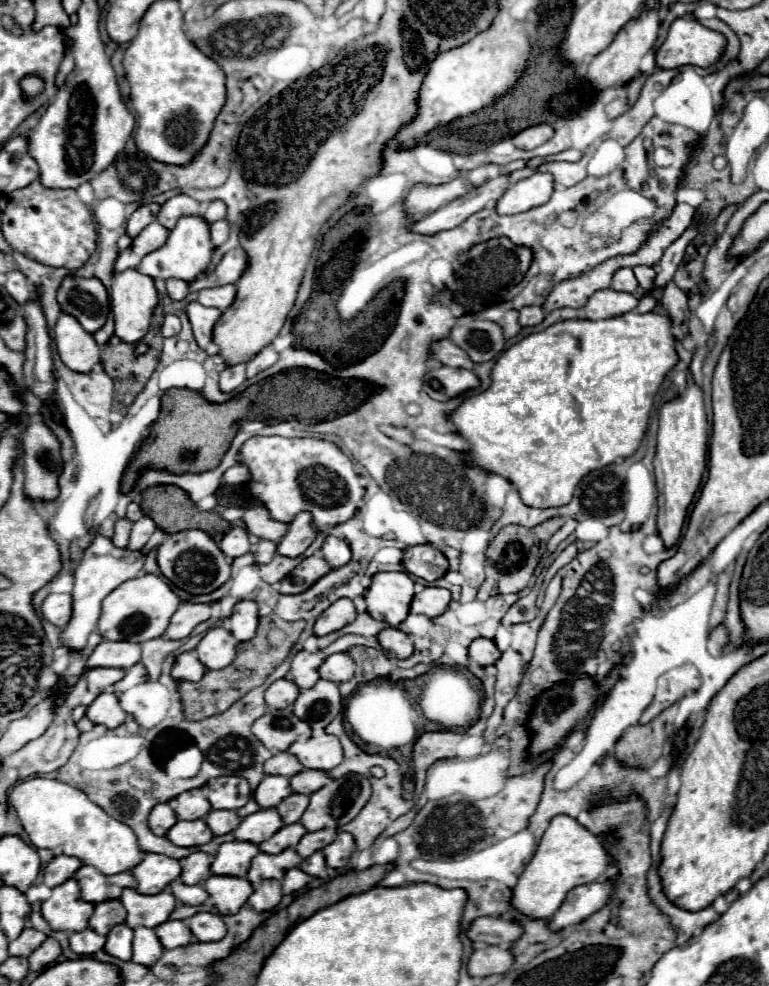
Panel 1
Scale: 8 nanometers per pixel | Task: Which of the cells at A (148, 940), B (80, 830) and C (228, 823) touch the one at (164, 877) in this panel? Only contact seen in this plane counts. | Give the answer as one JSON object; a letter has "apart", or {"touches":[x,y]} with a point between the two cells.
{"A":"apart","B":{"touches":[139,862]},"C":"apart"}

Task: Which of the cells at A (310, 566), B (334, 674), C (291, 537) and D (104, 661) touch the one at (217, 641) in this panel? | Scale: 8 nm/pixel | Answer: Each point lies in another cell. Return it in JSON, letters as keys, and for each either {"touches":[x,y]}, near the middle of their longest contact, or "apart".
{"A":"apart","B":"apart","C":"apart","D":"apart"}

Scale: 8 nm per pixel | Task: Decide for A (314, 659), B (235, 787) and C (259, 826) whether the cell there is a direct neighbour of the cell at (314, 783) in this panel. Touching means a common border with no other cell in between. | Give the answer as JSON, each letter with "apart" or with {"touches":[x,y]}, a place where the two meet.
{"A":"apart","B":"apart","C":"apart"}

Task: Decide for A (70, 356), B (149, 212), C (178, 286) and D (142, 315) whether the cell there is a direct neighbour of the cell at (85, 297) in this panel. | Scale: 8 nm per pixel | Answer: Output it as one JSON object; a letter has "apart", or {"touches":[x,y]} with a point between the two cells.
{"A":{"touches":[78,321]},"B":"apart","C":"apart","D":{"touches":[109,302]}}

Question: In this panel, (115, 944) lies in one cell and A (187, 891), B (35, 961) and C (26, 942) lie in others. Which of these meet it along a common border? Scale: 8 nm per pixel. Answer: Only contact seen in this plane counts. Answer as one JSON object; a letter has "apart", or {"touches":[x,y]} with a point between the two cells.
{"A":"apart","B":"apart","C":"apart"}

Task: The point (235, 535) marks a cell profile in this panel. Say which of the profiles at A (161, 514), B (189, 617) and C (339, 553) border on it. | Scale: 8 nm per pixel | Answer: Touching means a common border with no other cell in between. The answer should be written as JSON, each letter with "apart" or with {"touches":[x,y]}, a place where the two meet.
{"A":{"touches":[225,534]},"B":"apart","C":"apart"}

